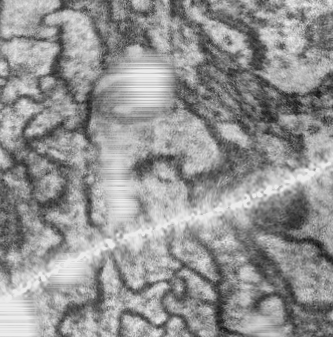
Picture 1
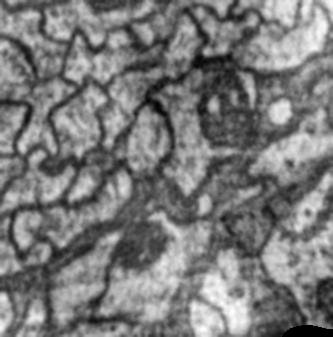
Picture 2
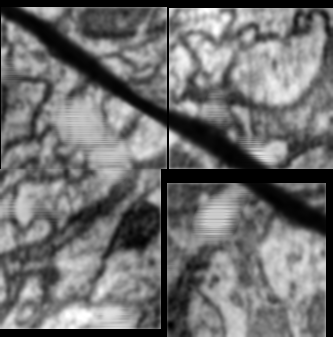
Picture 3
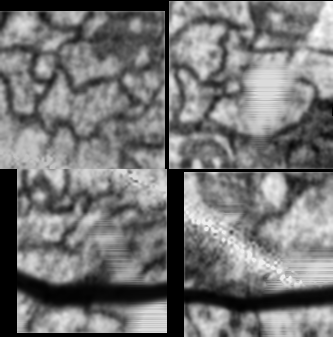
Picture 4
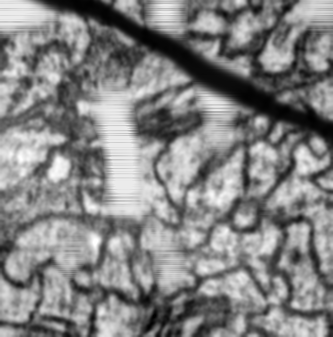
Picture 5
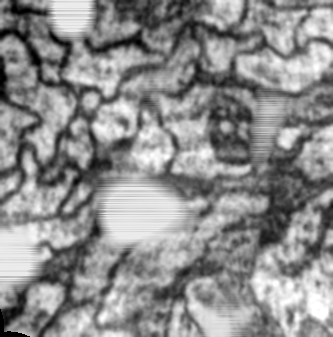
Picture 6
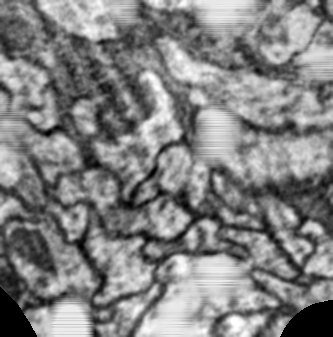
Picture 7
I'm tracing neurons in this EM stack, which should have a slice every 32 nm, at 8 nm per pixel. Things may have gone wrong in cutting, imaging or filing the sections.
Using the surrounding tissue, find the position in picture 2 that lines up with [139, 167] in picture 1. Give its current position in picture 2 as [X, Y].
[160, 122]

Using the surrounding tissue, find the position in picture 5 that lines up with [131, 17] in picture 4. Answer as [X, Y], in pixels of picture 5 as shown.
[198, 332]

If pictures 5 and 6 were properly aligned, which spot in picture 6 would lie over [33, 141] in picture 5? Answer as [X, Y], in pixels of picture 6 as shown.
[318, 160]

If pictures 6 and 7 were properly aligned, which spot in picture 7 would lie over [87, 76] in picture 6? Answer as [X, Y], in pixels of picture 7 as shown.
[135, 267]

